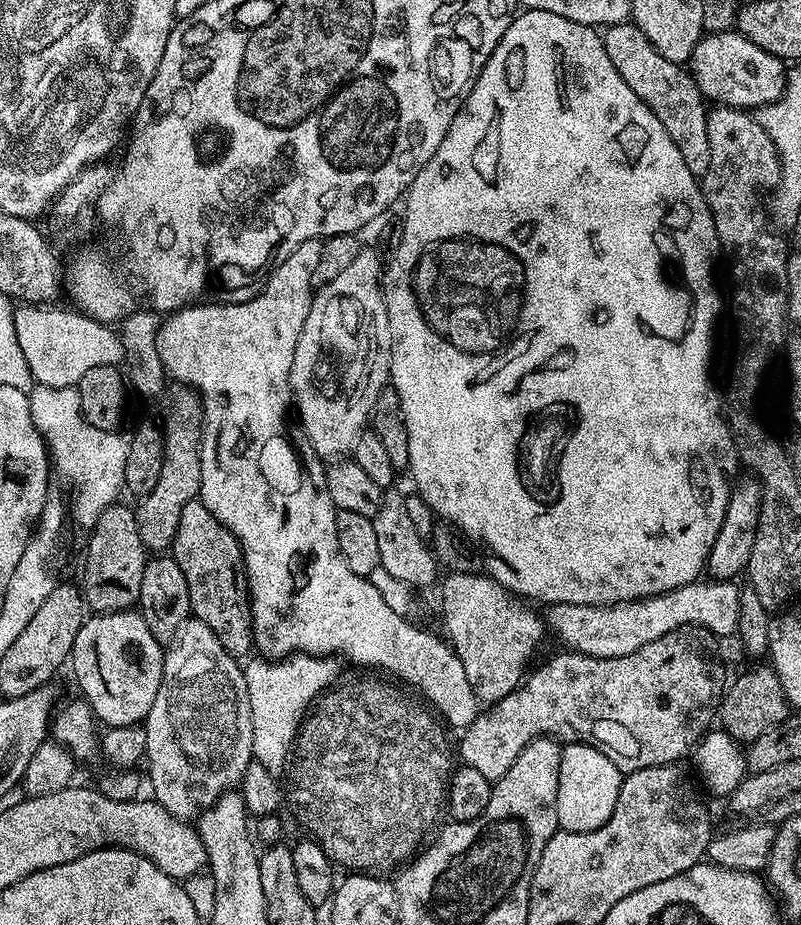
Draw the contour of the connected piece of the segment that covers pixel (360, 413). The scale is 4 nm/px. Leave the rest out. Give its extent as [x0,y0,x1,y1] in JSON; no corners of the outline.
[290,247,392,458]

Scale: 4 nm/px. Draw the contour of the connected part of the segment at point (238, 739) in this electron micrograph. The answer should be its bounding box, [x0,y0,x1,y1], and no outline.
[142,618,254,822]

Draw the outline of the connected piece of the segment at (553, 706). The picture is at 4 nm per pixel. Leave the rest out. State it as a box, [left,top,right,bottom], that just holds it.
[460,626,722,782]

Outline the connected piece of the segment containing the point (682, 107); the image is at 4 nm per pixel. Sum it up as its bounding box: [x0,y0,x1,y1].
[603,22,710,178]

